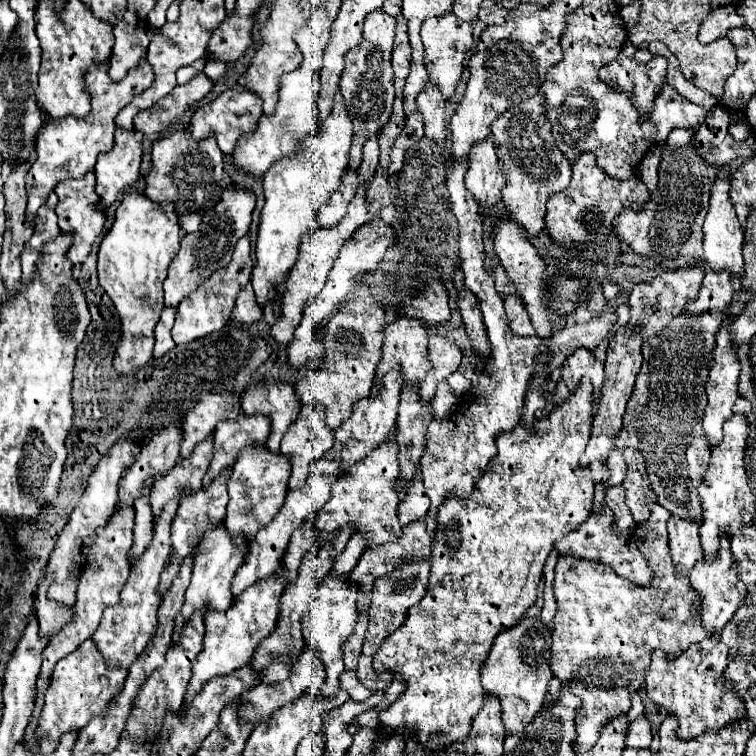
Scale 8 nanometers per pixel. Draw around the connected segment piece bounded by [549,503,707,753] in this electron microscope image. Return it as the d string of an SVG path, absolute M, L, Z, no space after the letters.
M649 503L651 517L643 523L639 523L633 529L633 539L637 543L637 549L643 551L643 555L649 555L649 565L655 569L655 577L647 587L641 587L629 579L619 577L613 569L603 567L603 563L577 559L577 557L559 557L555 567L555 583L553 591L557 597L557 615L553 617L553 633L551 633L551 671L561 683L567 683L567 691L575 693L579 699L583 699L583 705L575 711L575 741L573 749L577 753L589 751L595 741L599 739L601 729L607 725L607 721L625 715L631 707L631 695L641 689L645 683L645 675L651 663L653 651L667 653L669 659L685 651L691 643L699 643L705 639L705 629L701 627L701 615L695 609L697 591L691 587L687 575L673 575L673 561L669 559L669 547L667 547L667 521L671 519L671 513L661 507L659 503Z

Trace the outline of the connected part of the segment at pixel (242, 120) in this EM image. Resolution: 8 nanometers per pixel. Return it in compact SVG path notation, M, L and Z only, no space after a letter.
M235 85L227 91L223 91L215 101L211 101L209 105L203 105L201 109L195 111L193 119L191 119L191 137L195 141L207 139L211 133L215 133L215 139L221 147L221 151L225 155L231 155L241 139L243 133L253 133L257 129L257 121L261 117L261 99L257 99L257 95L245 91L241 85Z

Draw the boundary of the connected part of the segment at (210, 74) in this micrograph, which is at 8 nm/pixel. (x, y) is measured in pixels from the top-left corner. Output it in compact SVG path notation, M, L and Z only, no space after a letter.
M207 63L203 73L207 75L207 79L213 79L213 83L217 83L225 73L225 63Z

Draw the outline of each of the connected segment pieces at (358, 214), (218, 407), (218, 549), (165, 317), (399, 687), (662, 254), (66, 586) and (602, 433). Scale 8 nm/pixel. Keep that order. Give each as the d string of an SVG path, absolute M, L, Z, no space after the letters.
M359 187L355 199L351 201L351 209L347 211L347 215L341 219L339 225L335 225L333 229L327 229L327 231L315 231L315 233L307 233L301 240L299 248L299 261L295 263L295 267L291 269L289 273L289 279L285 283L287 291L283 295L283 307L281 307L281 317L275 321L275 325L271 327L271 337L275 339L277 345L281 347L289 347L289 343L293 341L293 333L297 329L297 325L301 323L303 319L303 309L305 309L305 303L309 299L313 299L325 285L325 279L327 279L327 273L329 273L329 267L333 265L333 259L337 259L337 251L341 249L341 243L345 243L353 231L363 225L363 223L369 223L373 219L373 215L369 215L369 211L365 209L365 189L367 187Z
M203 395L201 403L185 417L183 423L183 441L177 463L189 459L193 449L205 441L221 421L233 421L239 415L241 405L233 399L221 399L221 395Z
M217 527L217 531L209 533L209 539L205 539L205 553L197 555L197 559L193 561L193 577L191 577L191 583L185 593L183 609L175 619L173 643L179 643L185 625L193 619L193 613L197 609L205 609L205 613L229 609L229 605L233 603L233 593L229 591L229 579L233 579L233 571L237 571L237 567L241 565L241 559L245 559L245 555L247 555L247 551L241 551L241 543L237 543L237 539L227 535L225 527Z
M165 309L161 313L161 319L159 319L157 327L155 327L155 349L153 349L153 357L163 357L169 349L175 347L175 343L171 339L173 319L175 319L175 309Z
M402 679L393 680L390 687L385 691L385 697L387 697L387 701L389 701L389 703L393 703L393 701L397 701L397 698L404 690L405 682Z
M673 129L665 141L665 153L661 157L659 167L659 185L651 193L649 203L643 211L623 211L617 219L617 235L625 241L637 255L645 259L655 259L667 271L677 271L691 265L701 265L707 271L707 263L703 259L703 219L707 213L709 197L711 197L711 173L697 159L695 151L689 147L689 139L693 131Z
M69 579L69 583L53 583L53 587L49 587L49 597L61 601L61 603L75 603L75 589L77 589L77 581Z
M619 329L615 337L609 343L607 359L605 359L605 381L601 389L601 399L597 405L597 413L591 427L591 439L587 443L587 449L581 457L581 467L589 467L591 463L607 463L609 451L615 451L615 435L621 431L621 419L625 413L625 403L633 391L633 383L641 371L641 337L637 331L627 333L625 329Z

